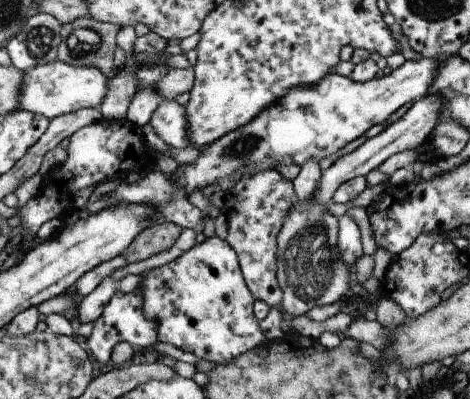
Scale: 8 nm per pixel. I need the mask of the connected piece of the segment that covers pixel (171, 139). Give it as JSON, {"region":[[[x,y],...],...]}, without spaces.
{"region":[[[161,101],[152,114],[150,124],[169,147],[184,149],[190,146],[186,110],[175,101]]]}

